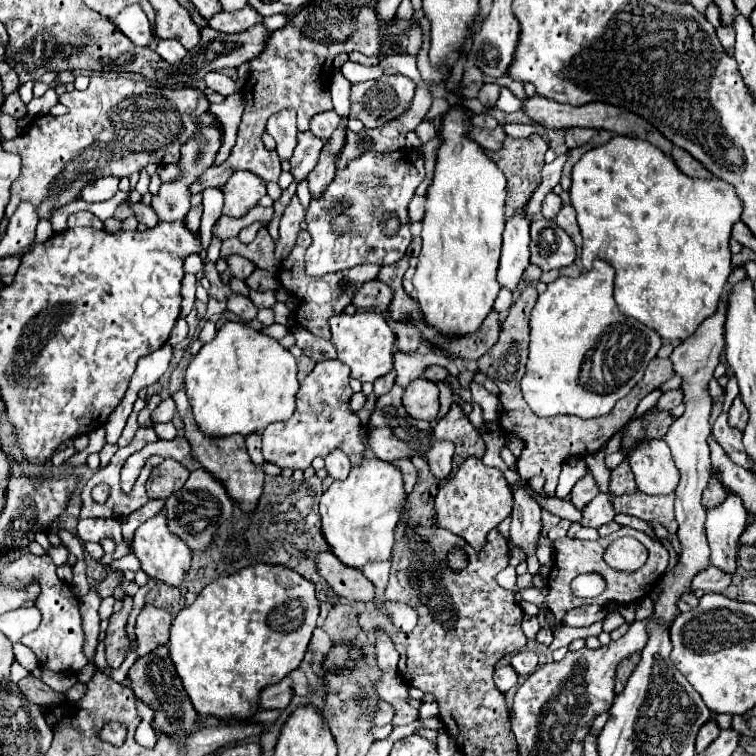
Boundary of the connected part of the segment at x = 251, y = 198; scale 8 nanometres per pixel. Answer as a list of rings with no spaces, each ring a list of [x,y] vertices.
[[[234,172],[224,186],[222,214],[240,218],[266,194],[266,182],[252,172]]]

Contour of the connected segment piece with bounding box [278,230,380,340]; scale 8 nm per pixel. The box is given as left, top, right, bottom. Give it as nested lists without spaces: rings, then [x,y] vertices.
[[[304,230],[300,232],[300,238],[296,238],[296,246],[292,248],[292,252],[288,254],[288,258],[284,258],[280,262],[280,272],[278,272],[278,280],[282,284],[284,290],[288,290],[294,298],[298,298],[298,308],[294,310],[292,316],[292,324],[306,328],[308,332],[312,332],[314,336],[320,336],[324,340],[330,340],[330,328],[328,328],[328,318],[342,312],[350,302],[352,302],[352,294],[356,294],[356,290],[364,284],[370,282],[378,276],[380,266],[372,266],[372,264],[360,264],[356,268],[350,270],[342,270],[342,272],[334,272],[334,274],[324,274],[320,278],[310,278],[304,272],[304,252],[310,246],[310,234]]]

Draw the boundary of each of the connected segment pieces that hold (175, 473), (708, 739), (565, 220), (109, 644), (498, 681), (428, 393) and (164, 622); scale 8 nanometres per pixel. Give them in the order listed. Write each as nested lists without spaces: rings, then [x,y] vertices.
[[[164,460],[152,470],[150,498],[168,498],[174,490],[180,490],[188,480],[190,472],[176,460]]]
[[[714,720],[706,722],[706,724],[700,728],[700,732],[698,732],[698,738],[696,738],[696,750],[698,750],[698,752],[706,750],[706,748],[718,738],[718,734],[720,734],[718,724],[716,724]]]
[[[570,202],[562,204],[562,208],[560,208],[558,216],[556,216],[556,222],[558,222],[558,226],[560,226],[562,230],[566,230],[566,232],[570,234],[570,238],[574,240],[576,246],[582,246],[582,234],[580,234],[580,230],[578,230],[576,212],[574,212],[574,208],[572,208]]]
[[[124,596],[124,608],[110,616],[110,624],[108,624],[106,640],[104,640],[106,662],[110,668],[118,668],[128,652],[130,640],[126,638],[126,620],[128,620],[130,610],[132,610],[132,598]]]
[[[502,666],[502,668],[496,668],[494,672],[494,684],[500,692],[508,692],[514,684],[518,682],[518,674],[512,666]]]
[[[418,378],[408,384],[402,402],[412,418],[430,422],[438,414],[438,386],[430,380]]]
[[[144,606],[136,620],[138,656],[144,656],[158,646],[166,646],[170,624],[172,624],[172,616],[166,610],[158,610],[154,606]]]

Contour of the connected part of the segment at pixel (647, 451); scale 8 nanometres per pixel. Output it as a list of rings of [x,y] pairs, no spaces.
[[[664,440],[640,442],[628,452],[628,462],[638,490],[646,494],[670,494],[676,490],[680,474]]]

